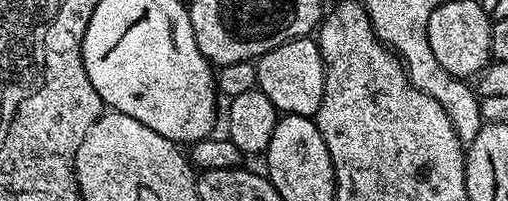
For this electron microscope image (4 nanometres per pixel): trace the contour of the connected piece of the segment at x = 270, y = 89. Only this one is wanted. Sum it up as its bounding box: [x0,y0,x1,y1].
[255,36,324,118]

